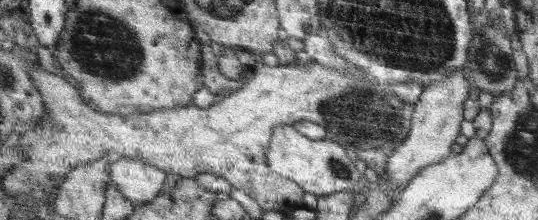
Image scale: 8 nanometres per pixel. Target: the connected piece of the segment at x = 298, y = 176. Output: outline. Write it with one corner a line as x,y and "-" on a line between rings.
292,125
276,126
266,153
268,167
289,180
295,181
305,192
316,196
330,195
337,191
358,189
360,173
354,161
346,157
346,151
332,140
310,139

